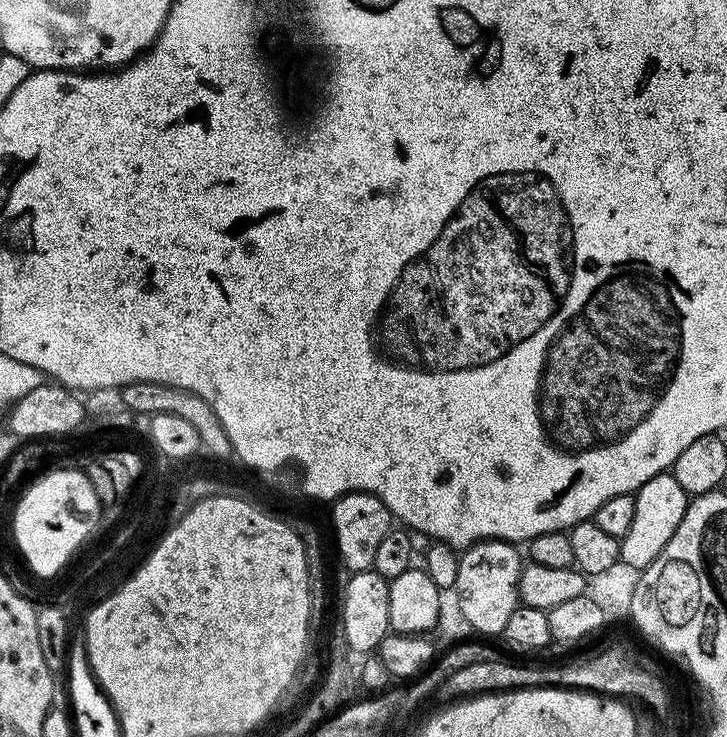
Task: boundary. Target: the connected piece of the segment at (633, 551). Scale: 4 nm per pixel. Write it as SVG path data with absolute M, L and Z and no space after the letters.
M661 474L643 484L639 492L635 493L635 498L634 523L620 541L620 564L643 570L650 566L650 562L654 562L654 558L658 558L658 554L662 554L666 542L674 538L674 530L678 530L678 522L682 522L686 514L690 497L686 490L682 490L682 486L678 486L672 475Z

